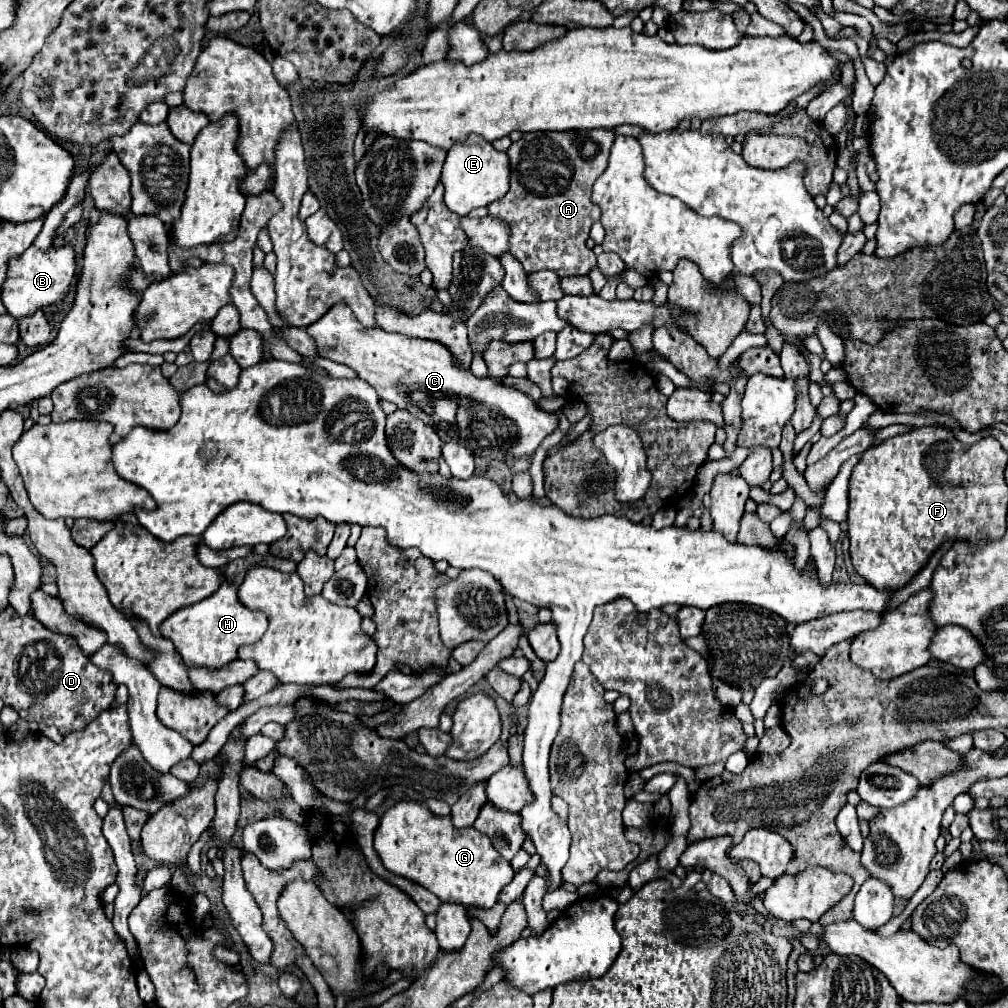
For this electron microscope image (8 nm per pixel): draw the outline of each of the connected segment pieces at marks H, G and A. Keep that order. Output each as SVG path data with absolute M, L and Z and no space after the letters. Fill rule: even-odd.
M224 580L222 586L202 602L186 606L174 612L166 622L162 622L160 632L164 638L172 640L176 652L182 656L186 666L206 666L222 668L230 660L238 658L238 648L244 644L254 644L266 632L268 620L262 610L250 610L238 600L238 588Z
M412 800L398 802L380 818L380 826L374 834L374 848L392 874L428 888L442 902L454 902L466 908L492 908L502 888L514 878L510 862L502 860L502 856L494 852L490 840L476 832L476 828L456 830L452 828L450 816L434 816L424 804Z
M568 130L568 132L532 132L524 134L518 142L512 142L508 148L508 158L512 166L510 192L488 206L492 216L504 218L510 228L510 248L512 254L522 262L526 272L554 270L558 276L586 276L592 268L598 266L596 255L588 246L588 234L596 220L600 220L600 208L590 200L592 184L606 170L610 148L614 144L614 132L610 130Z

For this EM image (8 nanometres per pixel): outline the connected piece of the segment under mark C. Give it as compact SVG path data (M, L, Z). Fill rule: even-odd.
M334 304L320 320L310 324L306 332L314 340L318 356L350 366L360 380L368 382L378 392L382 400L394 402L398 408L404 408L412 416L418 416L424 424L430 424L444 442L462 442L478 456L504 460L508 456L518 458L524 454L534 454L538 444L558 428L558 418L552 412L542 412L528 394L518 392L514 388L506 388L494 378L478 380L470 370L454 368L448 348L442 348L442 344L438 342L420 340L396 332L384 332L378 324L362 326L346 304ZM460 404L462 404L462 432L456 422L456 410Z

